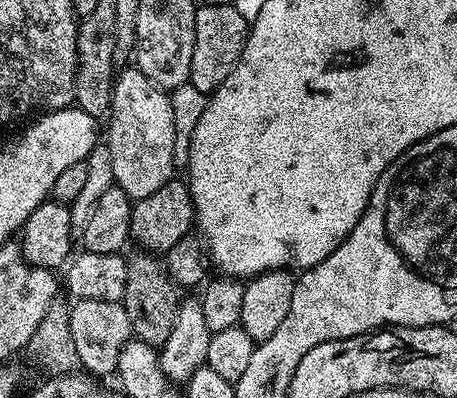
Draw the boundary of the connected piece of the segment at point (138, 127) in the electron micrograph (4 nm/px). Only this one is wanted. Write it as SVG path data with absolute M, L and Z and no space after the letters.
M129 68L129 70L121 69L117 73L112 83L112 108L107 122L108 139L106 139L106 145L110 152L110 160L114 160L114 185L122 188L122 192L126 192L128 198L135 200L150 196L150 192L158 192L158 188L162 188L162 184L166 184L174 177L175 170L172 169L176 166L178 155L172 100L141 70Z

